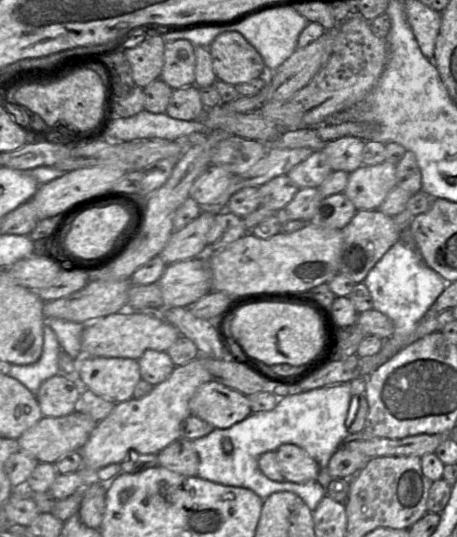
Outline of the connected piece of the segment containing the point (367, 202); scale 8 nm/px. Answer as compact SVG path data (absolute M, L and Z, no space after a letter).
M388 161L373 166L362 165L349 175L344 194L359 210L376 210L384 202L389 192L397 186L396 165Z

